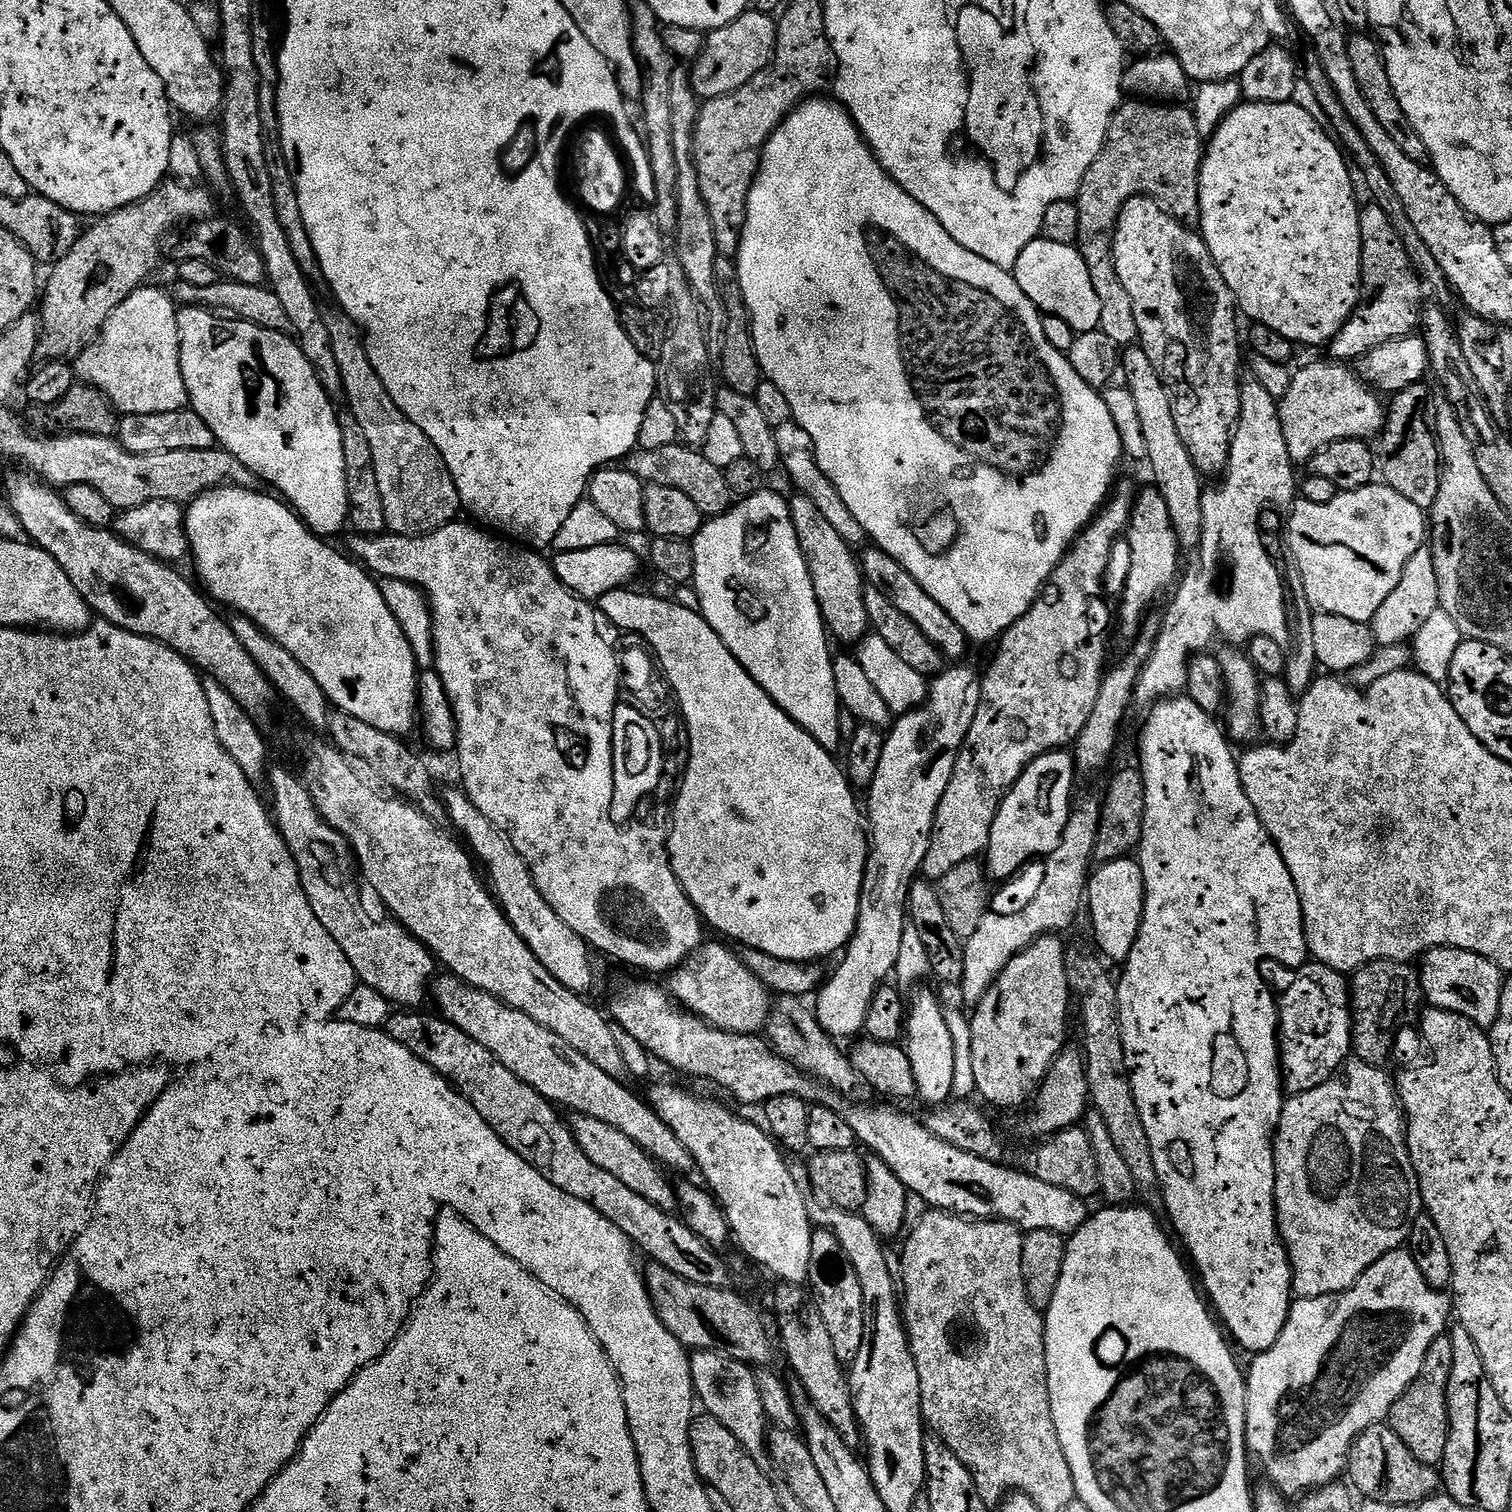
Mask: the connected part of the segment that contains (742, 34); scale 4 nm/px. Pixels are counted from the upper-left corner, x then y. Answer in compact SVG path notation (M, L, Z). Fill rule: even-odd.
M749 10L726 26L711 29L707 33L702 54L691 65L692 84L690 86L697 97L701 101L705 101L730 94L734 90L746 86L746 82L750 82L754 78L754 74L767 68L772 63L772 55L776 53L776 26L777 21L769 13Z

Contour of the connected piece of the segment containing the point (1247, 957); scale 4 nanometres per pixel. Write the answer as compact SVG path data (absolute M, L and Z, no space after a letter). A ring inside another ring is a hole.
M1187 698L1166 699L1151 712L1153 713L1140 732L1138 761L1140 773L1146 782L1146 810L1138 849L1144 879L1144 917L1140 933L1134 942L1134 950L1130 950L1128 959L1123 961L1124 973L1118 976L1116 986L1122 1046L1126 1054L1128 1077L1134 1090L1134 1102L1138 1102L1138 1114L1142 1114L1146 1138L1150 1138L1150 1150L1154 1154L1154 1166L1158 1170L1166 1213L1168 1212L1169 1218L1172 1219L1177 1234L1184 1239L1189 1252L1187 1255L1190 1260L1192 1255L1191 1263L1194 1268L1196 1263L1195 1271L1198 1276L1200 1271L1199 1279L1202 1281L1203 1291L1219 1323L1226 1329L1227 1335L1233 1341L1236 1339L1248 1354L1255 1354L1270 1350L1270 1346L1278 1342L1278 1334L1282 1334L1282 1328L1286 1326L1286 1318L1294 1303L1292 1263L1276 1221L1274 1138L1286 1099L1280 1066L1280 1009L1277 997L1268 993L1268 988L1260 977L1260 963L1263 960L1277 960L1278 963L1292 968L1291 970L1305 967L1310 953L1306 942L1302 902L1278 846L1268 836L1262 818L1258 818L1258 810L1254 810L1250 798L1246 798L1246 790L1240 777L1240 765L1237 757L1232 757L1233 745L1225 729L1215 724L1212 714Z

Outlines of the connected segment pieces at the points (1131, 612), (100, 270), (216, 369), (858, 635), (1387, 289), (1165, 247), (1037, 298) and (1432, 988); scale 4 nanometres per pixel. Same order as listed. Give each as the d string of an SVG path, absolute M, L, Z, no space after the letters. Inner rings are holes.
M1149 486L1141 492L1139 489L1132 508L1132 523L1126 533L1127 540L1128 548L1132 551L1132 577L1128 580L1128 589L1124 592L1124 605L1120 612L1118 608L1118 628L1129 638L1135 638L1140 634L1142 621L1149 615L1148 607L1159 598L1160 592L1166 591L1168 587L1171 589L1177 583L1176 571L1180 568L1182 549L1174 522L1170 520L1166 498L1162 496L1159 488Z
M172 178L155 188L145 200L99 217L93 228L85 227L70 254L51 265L48 285L42 288L42 337L39 351L49 361L64 360L71 352L82 354L106 326L110 314L144 285L160 264L168 235L183 220L209 219L216 208L204 188Z
M184 306L177 311L176 321L178 322L178 332L180 334L180 365L182 366L182 378L186 382L186 390L190 401L191 411L197 412L214 430L214 438L217 445L225 452L230 453L242 466L249 468L257 481L273 484L277 488L275 491L290 505L293 512L307 524L311 532L315 532L321 538L333 538L343 530L344 524L349 523L350 509L348 506L348 487L346 486L346 454L342 454L342 430L340 429L340 416L334 405L333 397L328 395L326 389L320 384L316 372L310 366L310 362L305 358L299 343L291 335L274 330L266 330L262 326L254 326L245 320L235 318L221 318L213 314L207 308L195 306Z
M802 494L793 497L790 500L792 521L804 551L812 589L818 598L825 625L835 639L837 636L844 644L859 645L860 641L869 635L870 625L864 601L866 581L860 570L857 553L852 553L855 552L853 545L846 543L842 534L838 534L838 530L830 526L829 520L819 512L818 506L814 506L814 502L810 502L810 498Z
M1375 202L1365 203L1360 209L1360 278L1367 299L1330 342L1331 359L1336 362L1359 362L1385 342L1413 335L1422 324L1425 285L1410 262L1410 254L1406 254L1406 246L1402 246L1402 238L1398 238L1398 230L1394 230L1394 222Z
M1135 196L1130 198L1130 202L1126 202L1126 206L1122 206L1122 214L1116 223L1112 253L1114 254L1116 269L1118 270L1118 278L1122 282L1122 286L1126 286L1126 294L1130 294L1130 302L1134 306L1134 316L1138 322L1139 347L1143 348L1144 353L1150 358L1154 370L1158 370L1158 374L1170 394L1172 409L1174 410L1174 422L1178 422L1178 434L1182 434L1182 442L1186 442L1186 450L1190 454L1190 458L1197 470L1205 477L1219 477L1228 466L1230 446L1232 445L1232 439L1236 433L1236 427L1240 421L1240 411L1242 410L1242 394L1240 393L1242 387L1242 379L1240 380L1242 328L1240 332L1239 326L1236 325L1236 316L1238 317L1236 296L1230 290L1230 286L1226 286L1226 278L1222 278L1222 274L1206 246L1204 237L1200 235L1199 231L1193 230L1189 225L1181 224L1159 199L1150 196Z
M1043 238L1034 239L1022 254L1018 254L1014 275L1018 286L1022 286L1022 294L1026 294L1044 316L1070 322L1078 334L1099 329L1102 302L1098 302L1098 290L1094 290L1094 282L1090 282L1090 270L1086 270L1079 247Z
M1435 948L1424 953L1418 971L1425 1001L1431 1007L1458 1014L1474 1022L1477 1028L1492 1029L1502 1006L1506 976L1498 966L1494 966L1494 962L1490 962L1490 958L1482 958L1482 954L1474 954L1470 950Z

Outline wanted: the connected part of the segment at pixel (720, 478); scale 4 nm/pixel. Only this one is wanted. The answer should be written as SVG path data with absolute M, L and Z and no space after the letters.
M677 442L662 446L662 450L640 448L627 457L626 467L629 472L644 481L645 485L670 486L674 490L682 490L682 494L694 498L698 510L705 518L721 516L734 503L734 493L728 485L725 469L714 466L714 462L707 460L703 451L695 447Z

